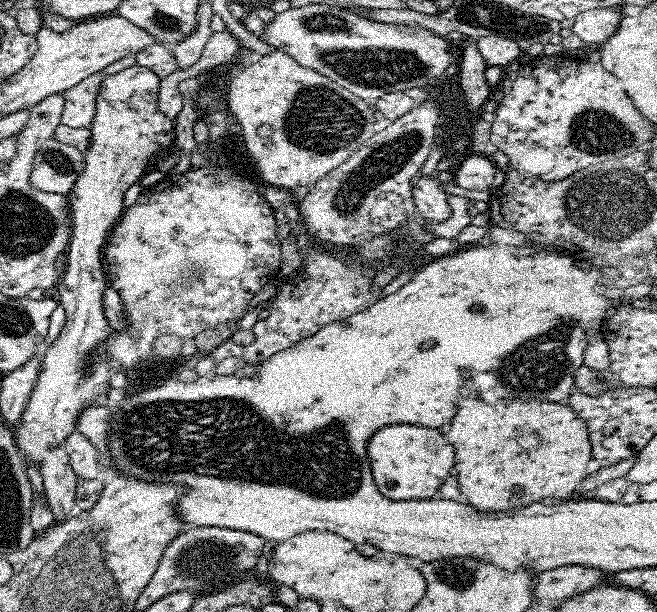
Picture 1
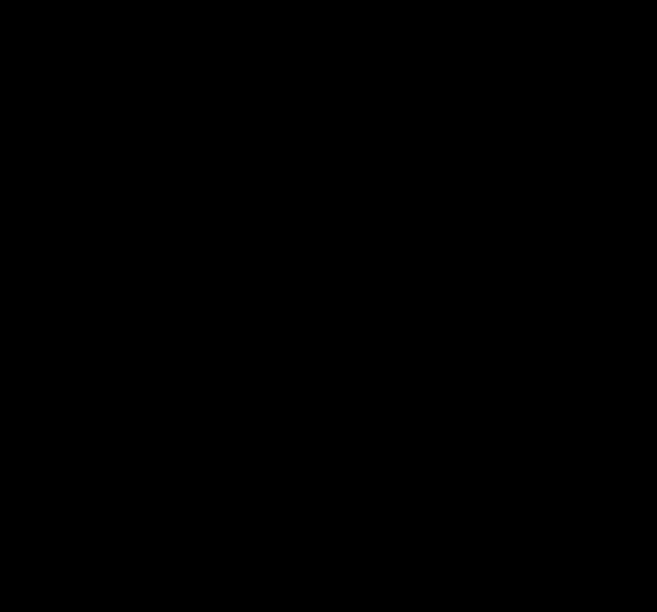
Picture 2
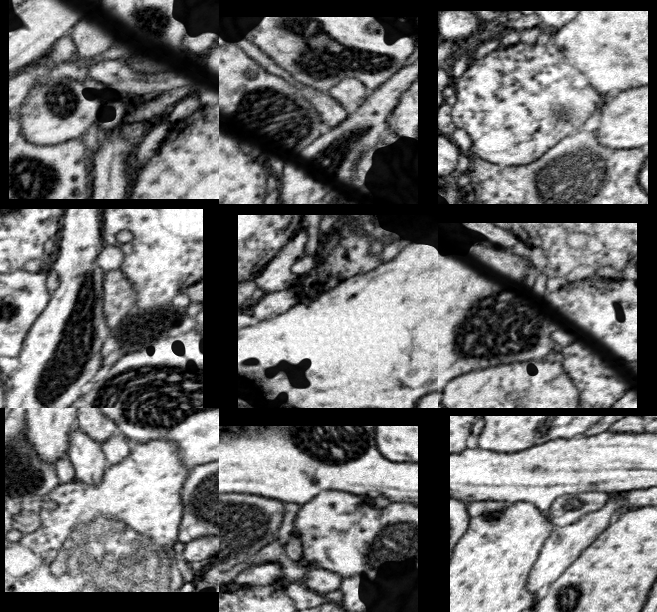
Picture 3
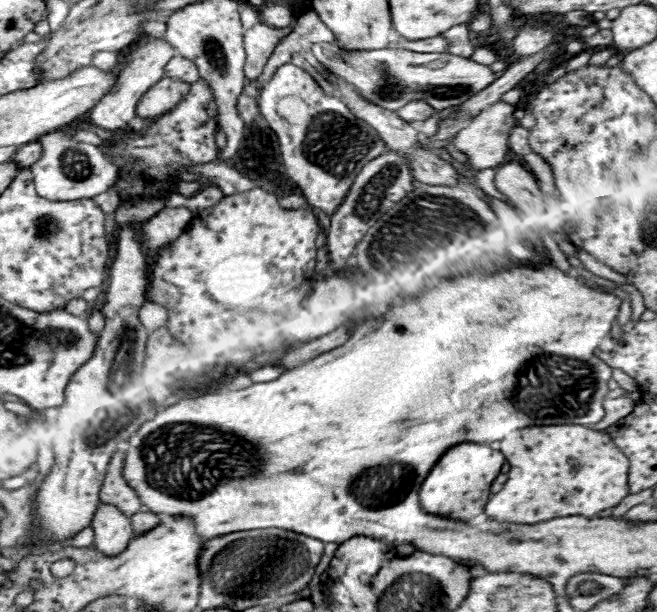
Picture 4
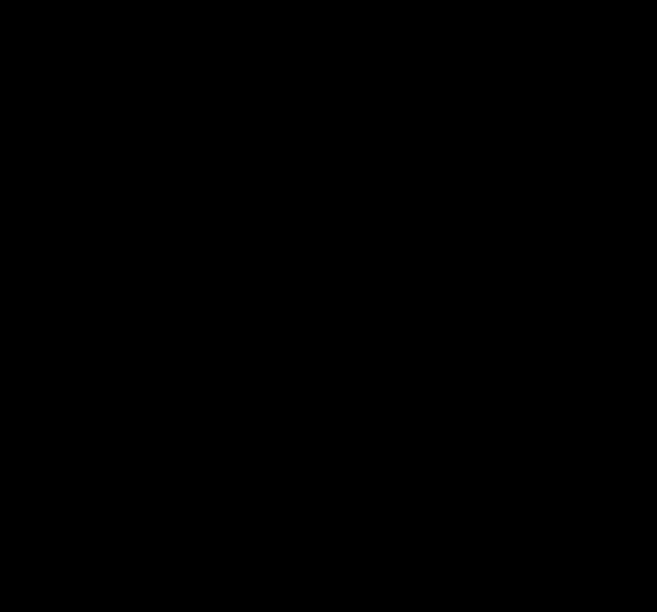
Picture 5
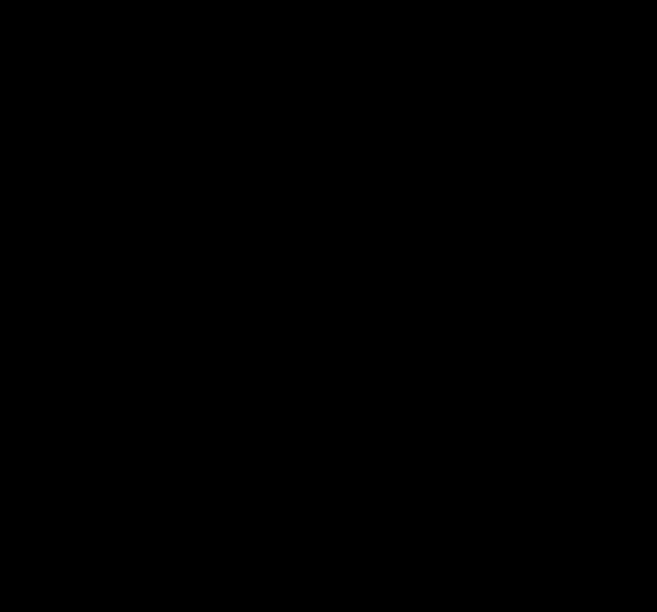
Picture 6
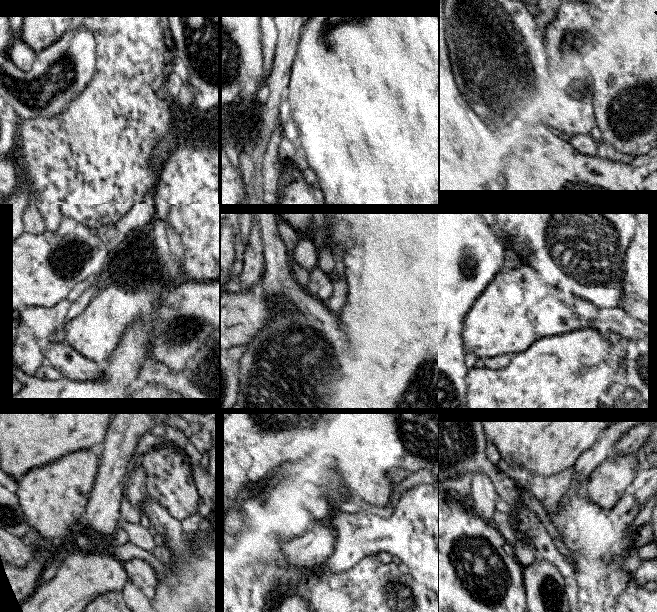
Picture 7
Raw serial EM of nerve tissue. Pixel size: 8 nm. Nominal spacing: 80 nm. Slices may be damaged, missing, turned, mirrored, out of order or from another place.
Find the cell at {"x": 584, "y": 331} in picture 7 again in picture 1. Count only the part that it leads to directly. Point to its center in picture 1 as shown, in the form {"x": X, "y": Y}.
{"x": 494, "y": 470}

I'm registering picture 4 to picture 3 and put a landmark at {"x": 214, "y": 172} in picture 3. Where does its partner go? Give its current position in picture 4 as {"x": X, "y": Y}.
{"x": 240, "y": 253}

